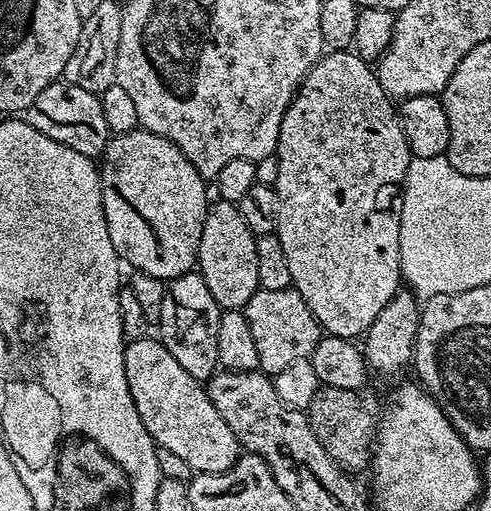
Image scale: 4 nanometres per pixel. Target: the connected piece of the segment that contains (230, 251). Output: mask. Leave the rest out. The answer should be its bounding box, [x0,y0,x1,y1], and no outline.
[197,200,260,310]

